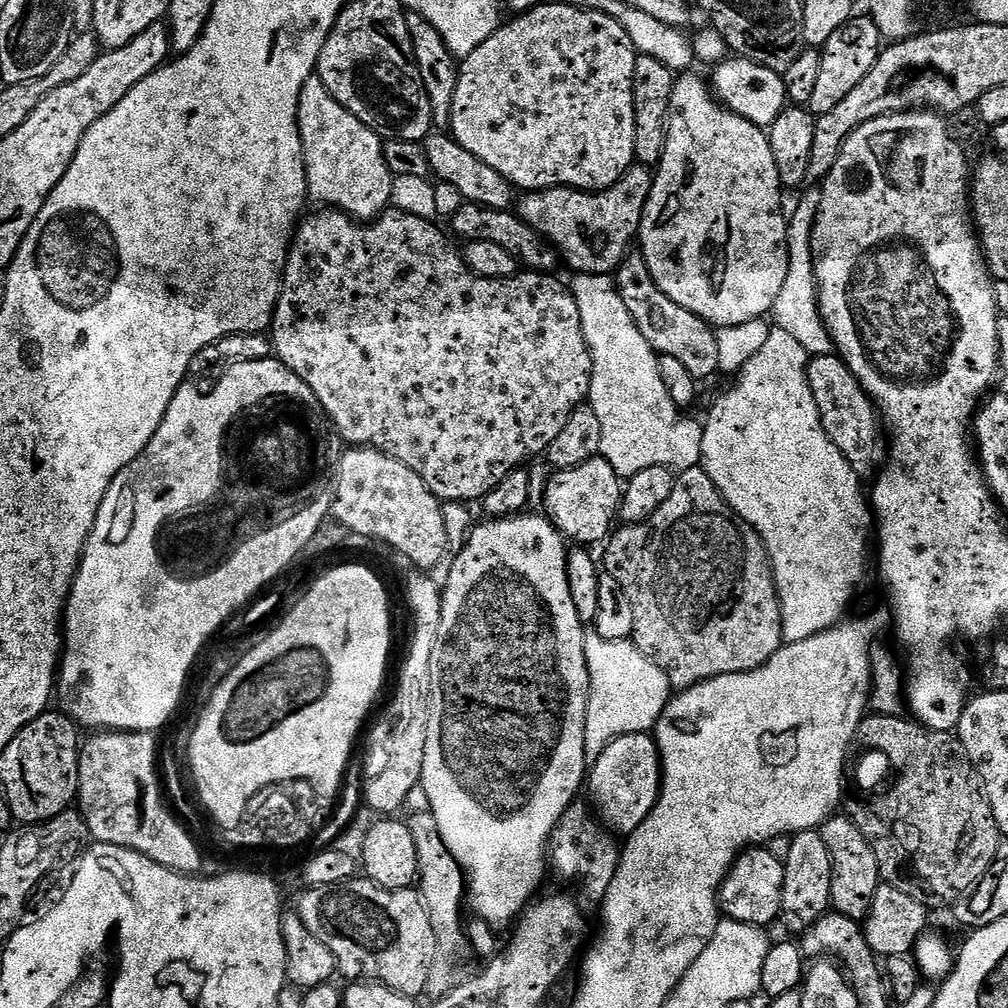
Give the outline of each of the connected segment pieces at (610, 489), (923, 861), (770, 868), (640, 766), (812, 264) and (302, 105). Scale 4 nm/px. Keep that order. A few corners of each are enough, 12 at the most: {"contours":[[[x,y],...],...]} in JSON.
{"contours":[[[599,455],[555,471],[545,515],[580,546],[603,543],[622,480]],[[865,715],[881,877],[961,899],[1002,837],[960,737]],[[764,846],[740,853],[718,893],[729,920],[780,915],[784,865]],[[646,732],[611,740],[586,792],[626,838],[660,797],[660,752]],[[821,189],[788,216],[788,269],[771,315],[809,357],[834,345],[820,313],[813,228]],[[319,75],[298,98],[308,199],[371,222],[392,203],[377,129]]]}

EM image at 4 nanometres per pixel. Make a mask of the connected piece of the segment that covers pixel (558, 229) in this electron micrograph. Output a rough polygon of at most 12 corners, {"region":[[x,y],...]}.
{"region":[[654,172],[612,188],[537,188],[518,215],[573,273],[615,273]]}

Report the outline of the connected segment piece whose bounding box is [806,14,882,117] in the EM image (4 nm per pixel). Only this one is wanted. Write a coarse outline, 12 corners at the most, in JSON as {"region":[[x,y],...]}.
{"region":[[867,14],[853,15],[822,46],[806,105],[834,110],[870,74],[882,37]]}

